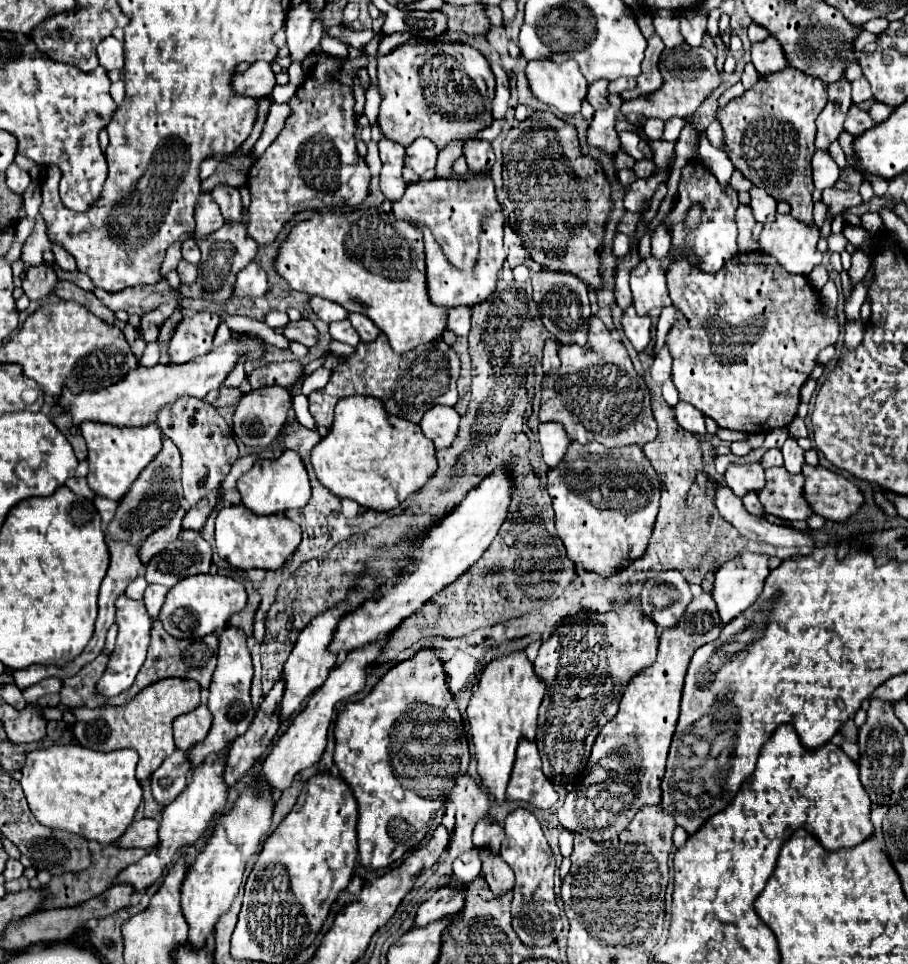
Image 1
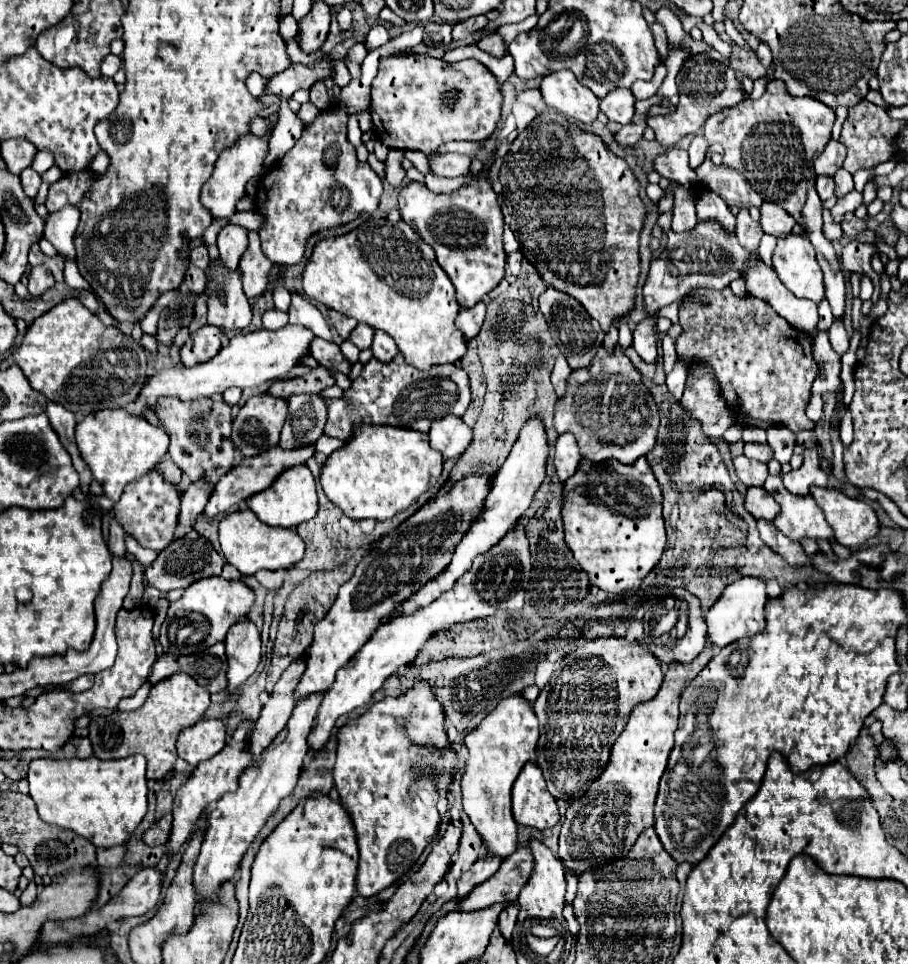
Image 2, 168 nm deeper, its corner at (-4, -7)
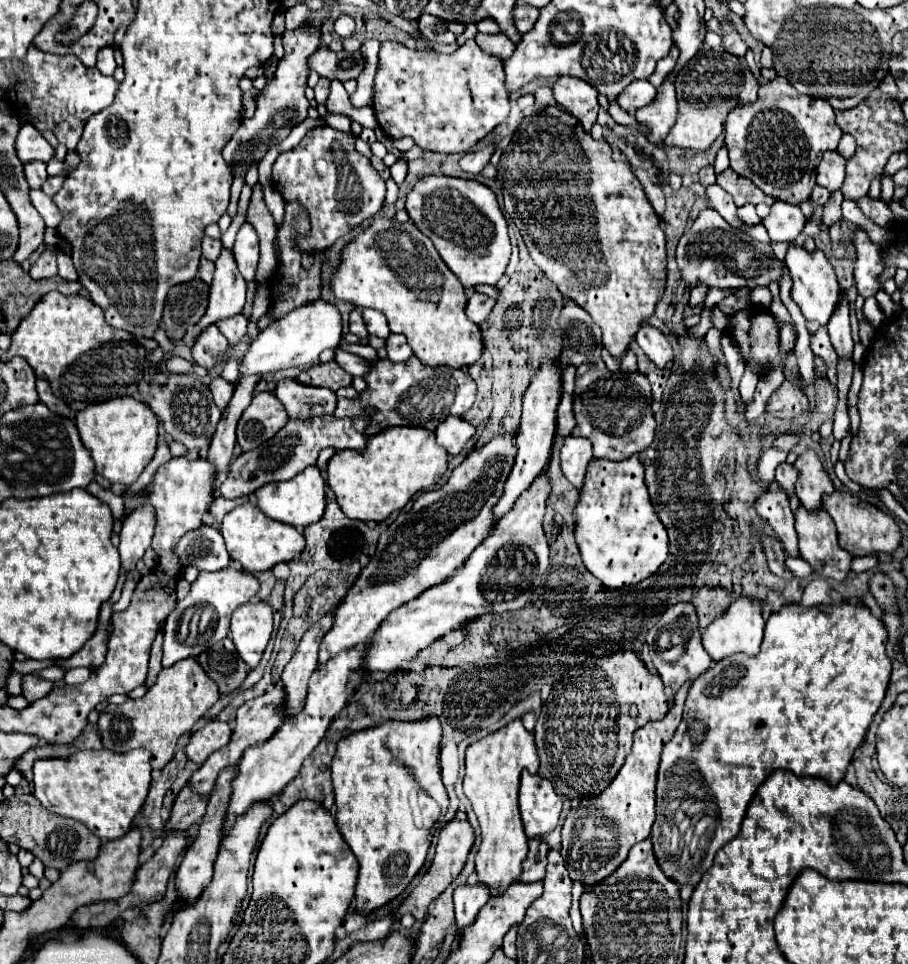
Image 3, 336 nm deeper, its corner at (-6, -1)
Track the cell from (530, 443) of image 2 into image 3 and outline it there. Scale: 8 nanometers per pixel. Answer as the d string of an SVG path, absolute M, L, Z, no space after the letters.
M561 361L543 363L541 371L537 371L535 379L531 381L529 389L523 395L523 417L521 417L521 427L515 435L517 455L515 455L511 475L505 481L503 497L493 507L493 513L495 513L497 519L513 509L513 505L521 497L521 493L527 491L527 487L531 487L531 483L547 467L551 447L553 447L553 439L555 439L555 431L557 431L557 403L559 403L559 397L561 397Z

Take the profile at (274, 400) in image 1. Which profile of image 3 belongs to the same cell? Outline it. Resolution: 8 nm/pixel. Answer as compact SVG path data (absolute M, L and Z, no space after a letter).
M257 393L239 419L237 443L243 451L251 451L269 441L287 421L287 411L281 407L279 399L275 399L275 393Z

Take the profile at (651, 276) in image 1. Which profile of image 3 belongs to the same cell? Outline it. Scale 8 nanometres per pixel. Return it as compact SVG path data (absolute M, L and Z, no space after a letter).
M707 207L699 213L693 225L681 235L675 261L681 271L681 281L687 287L705 283L707 287L767 287L771 279L781 279L781 265L769 245L763 245L737 227L729 225L715 209Z

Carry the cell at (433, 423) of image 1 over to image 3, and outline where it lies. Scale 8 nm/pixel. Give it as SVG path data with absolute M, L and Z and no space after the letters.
M447 417L437 427L437 443L447 449L447 453L457 455L465 447L465 443L475 435L475 427L467 423L463 417Z

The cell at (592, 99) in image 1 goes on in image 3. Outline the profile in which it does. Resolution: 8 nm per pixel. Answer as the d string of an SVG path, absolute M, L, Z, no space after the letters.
M633 81L625 91L621 91L617 95L617 105L621 109L625 109L627 113L633 113L645 105L649 105L657 95L657 89L651 87L651 83L647 81Z

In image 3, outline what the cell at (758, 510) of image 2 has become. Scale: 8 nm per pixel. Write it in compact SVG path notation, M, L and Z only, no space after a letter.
M767 489L757 501L755 501L755 511L759 517L777 533L781 539L787 555L797 557L797 535L795 535L795 525L793 525L793 513L789 507L789 499L783 489Z

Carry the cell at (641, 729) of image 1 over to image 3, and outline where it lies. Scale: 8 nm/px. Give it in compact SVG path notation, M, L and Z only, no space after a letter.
M683 683L679 687L663 719L649 721L647 725L635 731L633 749L625 757L623 767L607 785L607 789L595 797L581 799L575 807L569 809L561 829L563 835L561 855L567 863L567 871L573 881L581 881L585 887L591 887L593 883L605 879L627 859L629 849L635 843L649 837L651 825L655 821L655 783L657 783L661 749L671 739L675 727L681 721L683 703L689 687L691 683Z

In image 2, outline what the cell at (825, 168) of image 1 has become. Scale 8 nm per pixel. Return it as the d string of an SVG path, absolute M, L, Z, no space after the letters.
M817 177L815 181L815 189L817 189L817 195L821 197L821 201L833 197L833 189L835 189L835 181L831 177Z

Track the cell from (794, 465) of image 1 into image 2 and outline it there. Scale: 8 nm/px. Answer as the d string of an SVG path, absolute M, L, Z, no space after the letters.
M813 447L805 449L803 457L805 457L805 461L803 461L801 469L789 471L783 475L785 489L797 497L807 497L811 487L831 487L827 473L821 469L817 451Z

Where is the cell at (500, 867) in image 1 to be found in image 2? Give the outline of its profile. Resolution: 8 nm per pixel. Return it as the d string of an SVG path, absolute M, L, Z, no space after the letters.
M513 903L511 907L507 907L501 917L499 917L499 931L503 935L503 939L509 943L511 941L511 933L513 933L513 927L515 927L515 921L517 921L517 913L519 913L519 905Z

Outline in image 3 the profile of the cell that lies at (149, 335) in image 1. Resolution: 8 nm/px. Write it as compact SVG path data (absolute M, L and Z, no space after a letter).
M201 279L175 285L167 293L163 309L163 327L169 339L179 341L191 325L195 325L207 309L209 285Z

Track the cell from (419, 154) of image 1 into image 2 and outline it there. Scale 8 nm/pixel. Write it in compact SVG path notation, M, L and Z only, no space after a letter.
M455 153L435 155L433 161L431 161L431 171L435 175L441 175L441 177L461 177L461 175L467 175L469 167L471 167L471 157L455 155Z

